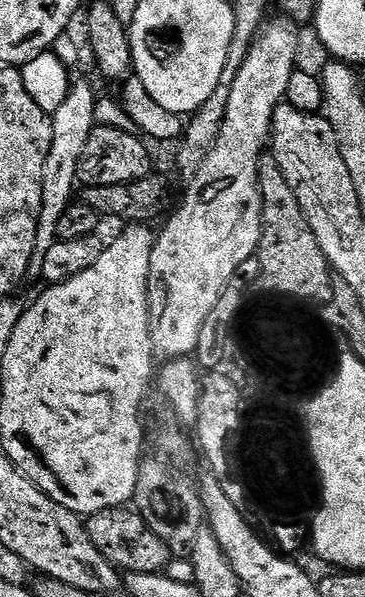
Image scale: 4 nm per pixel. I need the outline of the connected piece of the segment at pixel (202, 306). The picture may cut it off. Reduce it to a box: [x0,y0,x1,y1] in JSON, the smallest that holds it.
[147,22,299,360]

